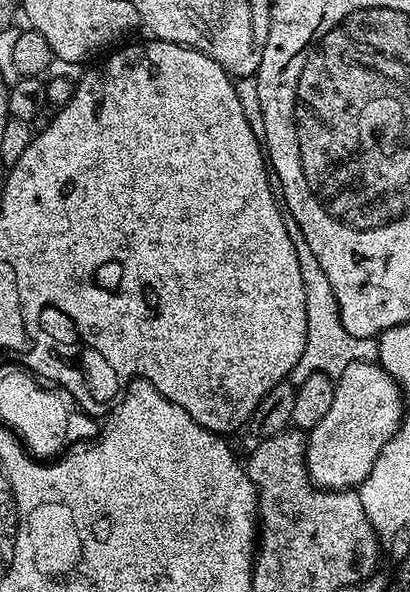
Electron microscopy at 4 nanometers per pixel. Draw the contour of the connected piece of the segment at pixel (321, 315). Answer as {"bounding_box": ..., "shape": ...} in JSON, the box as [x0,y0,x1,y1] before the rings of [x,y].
{"bounding_box":[288,220,380,385],"shape":[[[289,220],[288,234],[298,251],[298,267],[302,267],[302,283],[306,287],[306,347],[302,351],[302,359],[298,359],[298,363],[292,368],[290,374],[292,384],[300,385],[315,373],[338,375],[355,361],[376,361],[380,355],[377,338],[355,337],[350,335],[350,331],[346,331],[346,327],[342,327],[334,287],[330,287],[330,279],[326,279],[326,271],[322,271],[322,263],[318,263],[310,243],[306,243],[302,227]]]}

